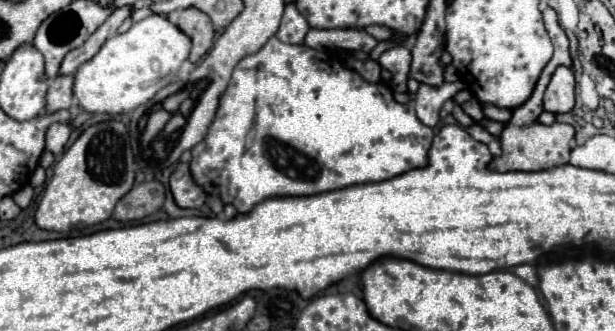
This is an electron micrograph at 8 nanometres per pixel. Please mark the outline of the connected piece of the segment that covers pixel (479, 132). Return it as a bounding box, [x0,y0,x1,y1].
[468,125,496,145]

